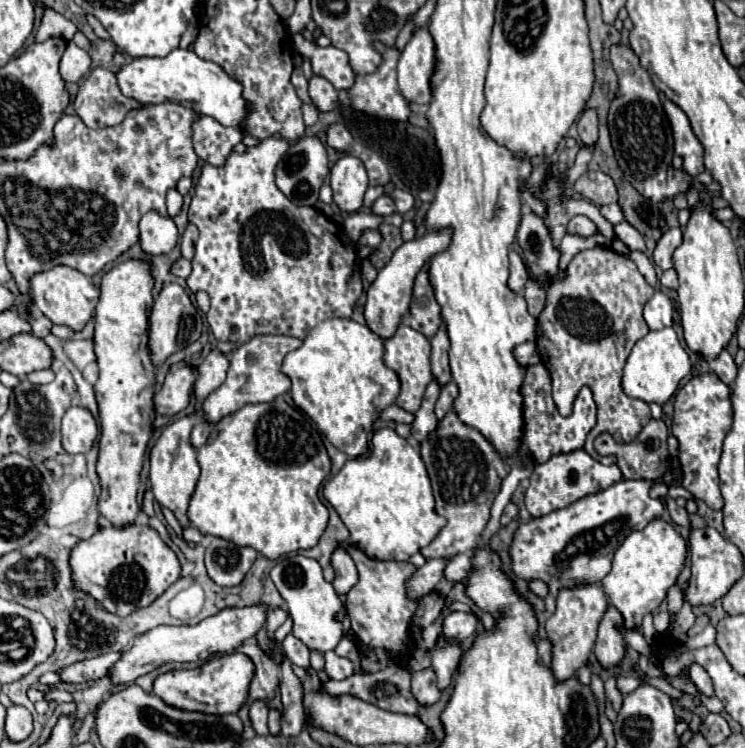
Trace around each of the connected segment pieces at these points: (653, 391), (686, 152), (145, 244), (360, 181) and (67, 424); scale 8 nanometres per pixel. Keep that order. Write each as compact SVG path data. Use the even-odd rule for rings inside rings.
M672 327L650 331L648 335L636 341L632 353L628 355L628 361L624 365L624 375L622 375L622 389L628 397L642 399L646 403L664 405L674 395L680 381L690 373L690 367L692 367L690 357L680 345L676 331Z
M664 101L664 111L666 111L670 125L672 125L674 151L684 161L682 169L686 173L690 173L692 177L700 175L704 171L704 149L702 149L702 143L698 141L698 137L694 135L686 113L678 105L674 105L672 101Z
M146 213L140 221L140 243L148 255L168 253L178 243L178 229L172 217Z
M342 155L330 171L330 187L334 203L344 213L356 213L368 189L368 175L362 161L352 155Z
M70 407L62 419L62 447L68 453L88 453L98 435L92 413L84 407Z

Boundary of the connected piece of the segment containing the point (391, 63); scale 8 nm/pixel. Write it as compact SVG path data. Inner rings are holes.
M386 47L382 49L382 57L384 61L378 71L358 75L354 87L348 89L352 105L358 111L380 119L408 121L410 109L396 83L396 63L400 53L394 47Z

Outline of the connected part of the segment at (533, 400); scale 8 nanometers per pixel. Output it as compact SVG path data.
M538 363L526 367L526 375L522 383L522 417L524 417L524 433L520 441L530 451L536 463L544 463L552 455L570 453L584 447L586 435L596 425L596 403L592 399L590 387L582 387L574 401L574 413L570 417L562 417L552 401L550 373L542 363Z

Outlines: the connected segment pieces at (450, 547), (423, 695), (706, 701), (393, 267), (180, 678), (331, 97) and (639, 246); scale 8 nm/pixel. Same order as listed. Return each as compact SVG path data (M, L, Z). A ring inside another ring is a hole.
M450 411L438 423L436 437L438 441L434 441L432 433L430 439L420 447L420 453L428 477L432 479L436 509L442 517L446 517L446 525L426 549L420 549L420 553L426 559L450 559L458 553L470 553L474 547L478 547L480 533L490 519L490 505L500 491L502 479L508 475L508 467L494 445L478 429L464 425L456 411Z
M422 669L412 673L412 693L422 707L434 705L440 699L440 691L434 679L436 679L436 673L432 669Z
M698 691L698 695L699 695L700 701L708 709L709 712L720 713L722 711L725 711L723 703L715 696L706 697L705 695L702 695L700 691Z
M442 229L442 231L426 233L420 239L406 241L394 251L392 259L378 271L376 281L366 291L366 305L364 305L366 325L376 335L380 335L382 339L390 339L394 335L394 329L398 329L404 315L408 313L408 305L410 305L410 297L412 297L412 283L414 283L416 273L424 267L426 261L432 259L432 255L444 251L450 245L450 235L452 235L450 229Z
M228 653L208 659L204 665L194 669L174 669L164 675L158 675L154 681L154 693L172 707L202 711L214 715L238 713L248 697L248 687L254 677L254 663L244 653Z
M312 75L310 79L310 97L314 101L314 105L320 109L320 111L332 111L336 107L336 101L338 101L338 91L332 87L330 81L326 81L324 77L320 75Z
M622 221L616 225L616 237L622 239L632 251L646 251L646 245L644 245L644 239L642 235L628 223L628 221Z

